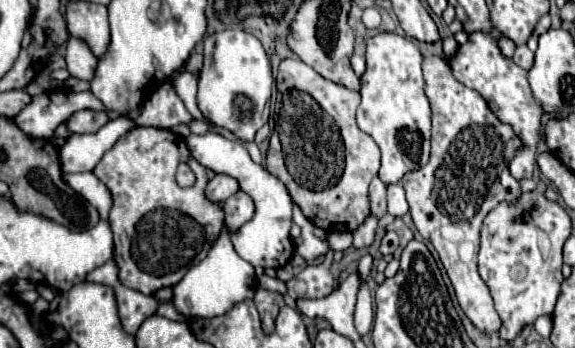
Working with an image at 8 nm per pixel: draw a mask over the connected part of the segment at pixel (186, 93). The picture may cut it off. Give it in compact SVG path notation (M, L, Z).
M184 70L184 72L176 78L174 86L176 86L176 94L182 98L182 102L184 102L186 108L188 108L188 112L190 112L194 118L202 118L202 120L204 120L204 116L200 114L200 110L198 110L198 106L196 106L198 76L192 74L192 72L188 72L188 70Z

